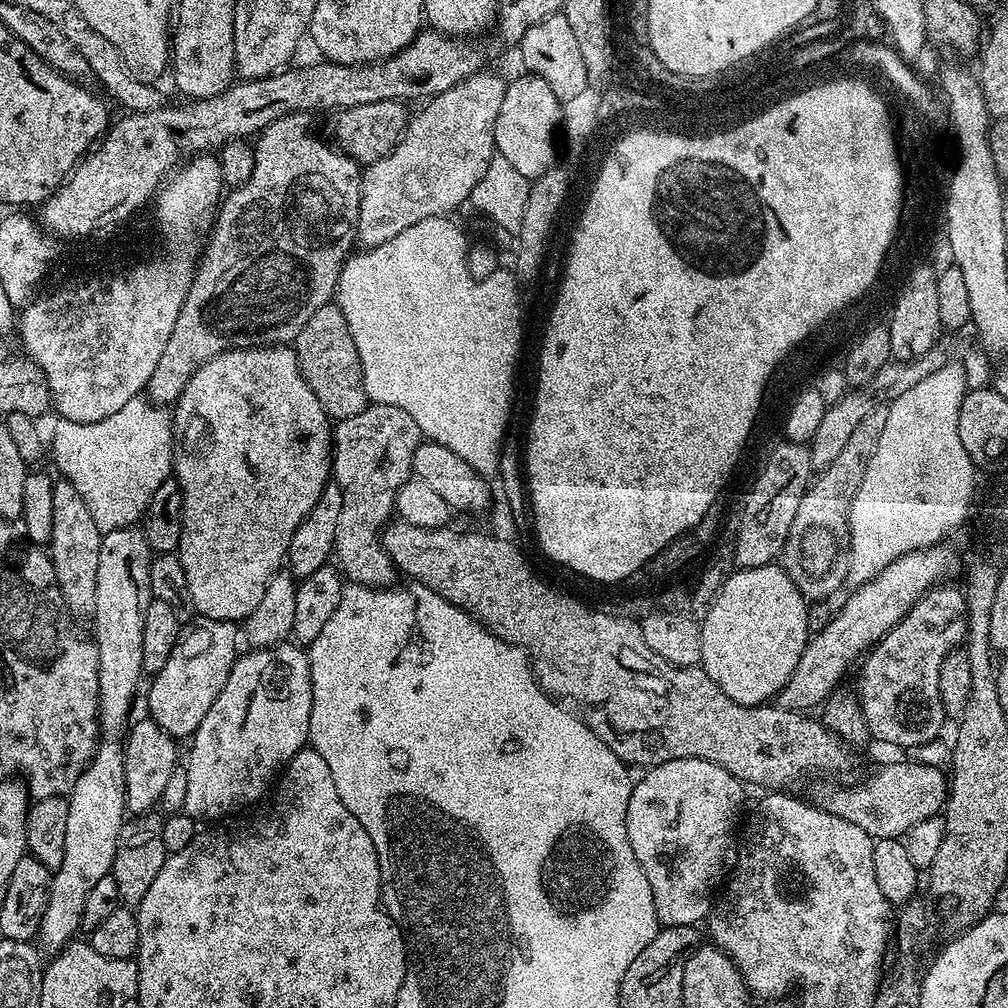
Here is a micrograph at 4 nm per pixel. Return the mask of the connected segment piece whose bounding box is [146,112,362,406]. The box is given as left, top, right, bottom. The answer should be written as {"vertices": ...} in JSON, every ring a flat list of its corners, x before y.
{"vertices":[[293,112,290,116,278,118,255,137,254,174,250,174,250,178,246,183,233,187,221,199,214,213,214,223,210,228,212,237,208,240,208,246,204,252,202,262,200,260,198,267,195,269,192,284,188,288,184,305,178,314,178,322,174,322,174,334,170,334,170,342,166,342,166,350,162,354,162,359,158,362,158,366,154,366,154,374,150,374,146,396,153,404,161,406,175,405,176,399,182,394,182,390,186,390,186,382,190,382,192,375,207,360,227,352,229,348,251,348,253,345,291,345,295,341,296,335,302,330,302,326,306,326,306,322,310,322,310,317,314,315,314,310,326,306,335,297,336,284,340,281,340,271,344,269,344,261,348,259,353,251,352,243,355,245,358,240,357,228,359,226,362,168,356,161,333,147,331,143,328,143,329,145,323,144,318,137,312,136,312,119,313,117,309,113]]}

